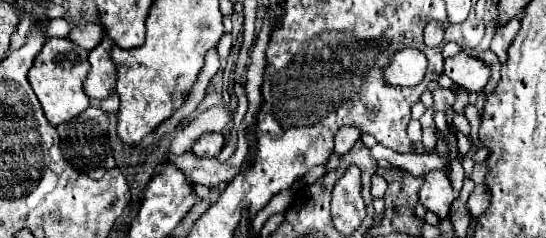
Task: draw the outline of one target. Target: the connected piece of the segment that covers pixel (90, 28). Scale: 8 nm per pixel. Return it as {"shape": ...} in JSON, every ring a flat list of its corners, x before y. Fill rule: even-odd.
{"shape":[[81,17,71,29,69,36,77,45,91,51,101,41,103,32,102,25,90,23]]}

